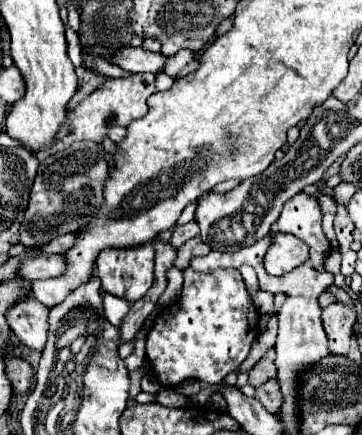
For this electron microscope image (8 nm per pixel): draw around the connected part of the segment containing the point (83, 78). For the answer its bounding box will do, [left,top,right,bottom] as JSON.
[70,66,108,108]

